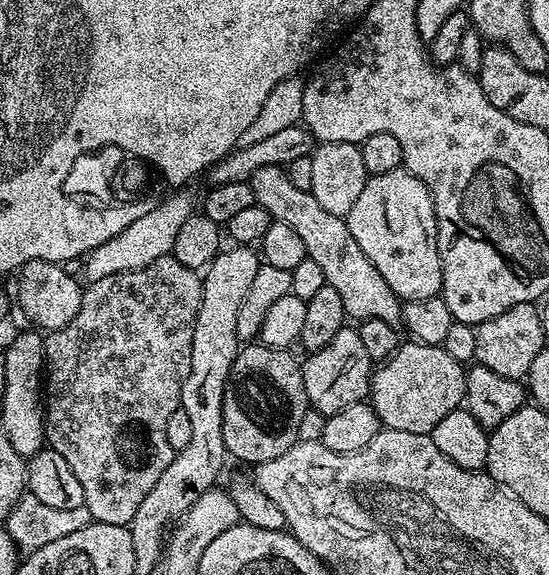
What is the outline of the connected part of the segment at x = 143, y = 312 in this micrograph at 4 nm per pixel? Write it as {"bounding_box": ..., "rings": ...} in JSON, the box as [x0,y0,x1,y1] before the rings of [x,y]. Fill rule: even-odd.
{"bounding_box":[43,256,203,526],"rings":[[[173,256],[162,258],[161,260],[153,260],[153,264],[149,264],[140,270],[133,272],[121,272],[113,276],[105,276],[101,280],[90,283],[83,291],[83,299],[81,300],[81,308],[77,308],[77,316],[73,316],[73,320],[69,320],[69,324],[65,324],[65,328],[50,331],[46,335],[43,344],[43,356],[45,359],[45,442],[48,447],[57,452],[61,452],[61,456],[65,456],[65,460],[69,463],[69,468],[73,468],[77,480],[81,483],[83,489],[83,500],[91,514],[92,519],[96,522],[104,522],[105,524],[117,524],[118,526],[127,526],[133,520],[133,512],[137,512],[137,508],[141,504],[141,500],[145,500],[145,495],[153,488],[153,484],[157,484],[157,479],[161,477],[161,472],[165,472],[165,468],[169,468],[169,464],[175,458],[175,450],[169,448],[169,439],[165,437],[165,427],[169,425],[169,416],[173,416],[173,412],[177,412],[181,407],[181,388],[185,384],[185,376],[189,376],[189,368],[191,367],[191,357],[193,356],[193,328],[197,324],[197,312],[201,308],[201,292],[203,291],[203,280],[198,270],[190,270],[185,268],[185,264],[181,264],[181,260],[177,260]]]}

